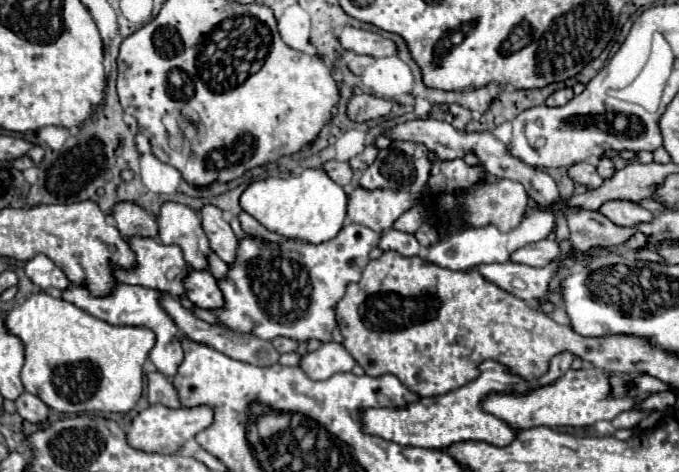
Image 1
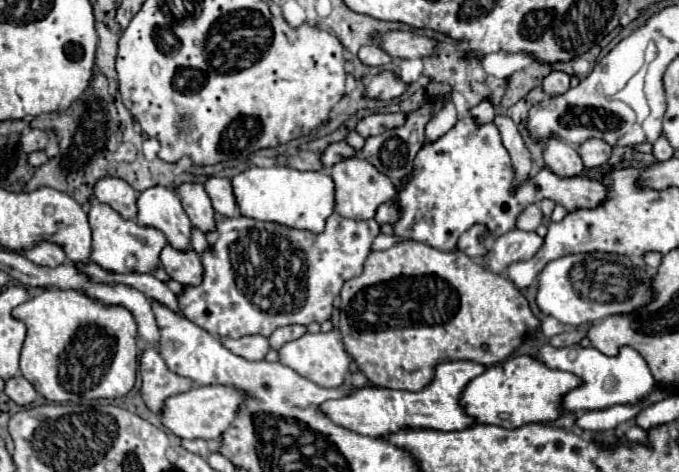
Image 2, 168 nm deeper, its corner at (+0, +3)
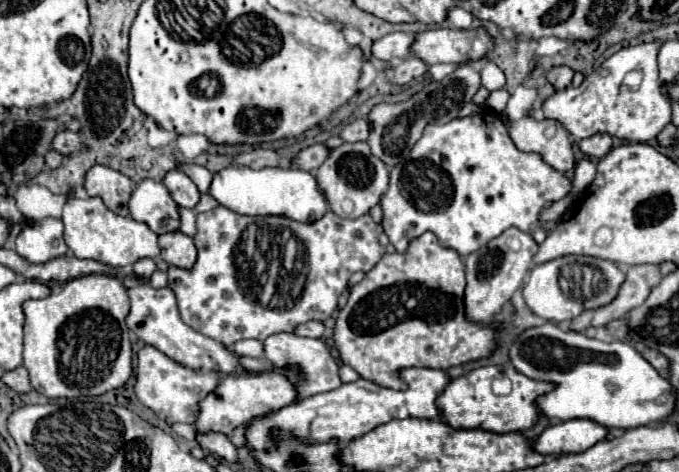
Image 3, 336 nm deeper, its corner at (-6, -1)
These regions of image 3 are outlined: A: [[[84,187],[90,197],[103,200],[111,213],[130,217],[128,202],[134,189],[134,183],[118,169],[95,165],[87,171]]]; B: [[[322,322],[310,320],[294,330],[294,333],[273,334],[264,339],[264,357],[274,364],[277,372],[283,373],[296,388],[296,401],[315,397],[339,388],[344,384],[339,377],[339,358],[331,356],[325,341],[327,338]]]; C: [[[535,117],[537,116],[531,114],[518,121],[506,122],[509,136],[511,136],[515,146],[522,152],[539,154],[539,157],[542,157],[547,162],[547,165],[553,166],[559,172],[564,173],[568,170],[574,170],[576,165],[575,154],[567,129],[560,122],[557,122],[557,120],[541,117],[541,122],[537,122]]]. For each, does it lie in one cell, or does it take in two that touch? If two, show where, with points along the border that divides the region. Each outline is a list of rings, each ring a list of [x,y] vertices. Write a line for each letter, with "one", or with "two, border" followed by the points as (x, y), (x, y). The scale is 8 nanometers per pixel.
A: one
B: two, border (293, 333), (300, 336), (324, 337)
C: one

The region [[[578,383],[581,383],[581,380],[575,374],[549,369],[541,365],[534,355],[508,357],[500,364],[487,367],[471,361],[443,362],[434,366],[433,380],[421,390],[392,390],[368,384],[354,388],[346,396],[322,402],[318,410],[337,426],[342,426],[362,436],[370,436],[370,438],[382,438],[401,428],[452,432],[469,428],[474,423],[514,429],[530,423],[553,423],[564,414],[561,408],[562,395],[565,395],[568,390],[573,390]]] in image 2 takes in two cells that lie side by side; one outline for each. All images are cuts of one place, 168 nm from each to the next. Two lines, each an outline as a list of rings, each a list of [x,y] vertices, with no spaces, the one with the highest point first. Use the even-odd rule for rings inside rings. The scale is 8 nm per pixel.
[[[534,355],[508,357],[500,364],[487,366],[483,374],[478,374],[476,378],[467,382],[461,392],[459,405],[465,414],[471,416],[476,423],[501,426],[501,428],[514,429],[530,423],[553,423],[564,414],[561,408],[562,395],[565,395],[568,390],[573,390],[578,383],[581,383],[581,380],[575,374],[549,369],[541,365]]]
[[[471,361],[443,362],[434,366],[433,380],[421,390],[392,390],[374,384],[354,388],[348,395],[329,399],[318,406],[319,412],[337,426],[362,436],[382,438],[401,428],[434,429],[443,432],[464,430],[476,423],[459,405],[461,392],[467,382],[485,372],[485,366]]]

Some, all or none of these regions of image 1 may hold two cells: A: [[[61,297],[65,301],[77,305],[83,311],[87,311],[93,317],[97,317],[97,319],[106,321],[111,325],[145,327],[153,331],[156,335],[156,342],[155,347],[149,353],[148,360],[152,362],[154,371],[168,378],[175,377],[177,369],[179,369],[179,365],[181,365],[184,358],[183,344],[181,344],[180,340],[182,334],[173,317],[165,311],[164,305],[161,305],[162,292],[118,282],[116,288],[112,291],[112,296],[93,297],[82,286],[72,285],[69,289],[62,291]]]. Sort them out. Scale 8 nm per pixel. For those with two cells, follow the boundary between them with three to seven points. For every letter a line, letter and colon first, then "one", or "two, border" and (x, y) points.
A: one

